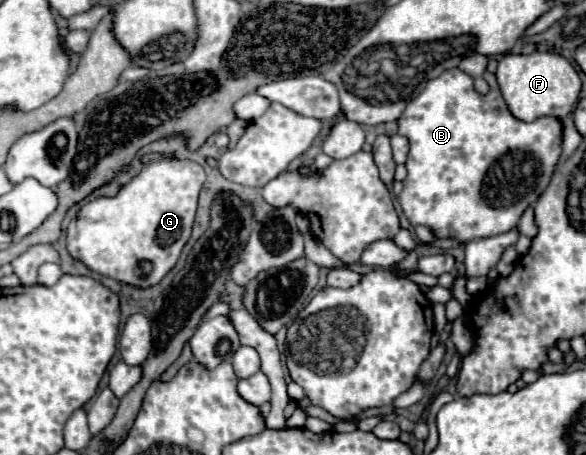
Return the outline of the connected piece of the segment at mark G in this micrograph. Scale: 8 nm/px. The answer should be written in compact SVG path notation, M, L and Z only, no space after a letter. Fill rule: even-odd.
M147 156L145 170L129 184L125 184L115 198L97 198L81 208L77 218L67 228L67 252L83 262L91 272L109 276L135 288L149 288L159 284L175 266L183 246L191 236L191 226L197 210L197 196L205 182L205 170L189 160L161 162L159 156Z

